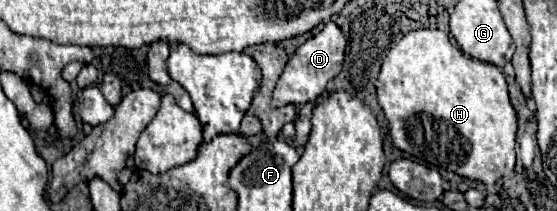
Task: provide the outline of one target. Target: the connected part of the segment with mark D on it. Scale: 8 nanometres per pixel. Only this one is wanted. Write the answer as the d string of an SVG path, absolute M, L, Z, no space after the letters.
M326 22L326 26L312 38L308 38L304 44L296 48L296 52L286 62L286 68L274 88L272 106L286 106L286 104L306 104L314 102L324 90L328 80L332 80L344 62L344 50L346 50L346 38L342 30L334 22Z

